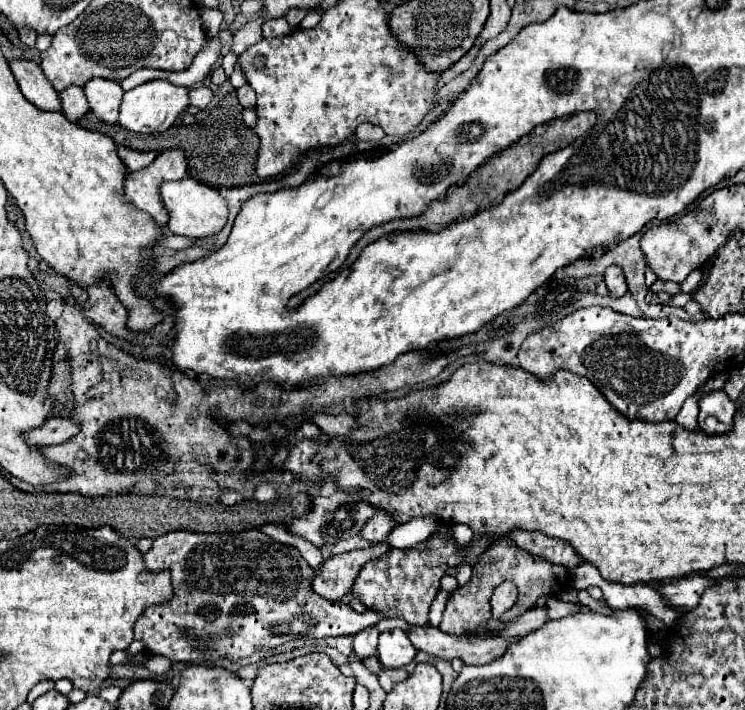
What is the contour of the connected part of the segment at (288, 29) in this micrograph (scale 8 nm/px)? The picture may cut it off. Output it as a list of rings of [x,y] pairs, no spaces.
[[[283,17],[281,19],[271,19],[271,21],[265,21],[263,25],[263,37],[287,37],[289,33],[297,31],[295,27],[291,27]]]

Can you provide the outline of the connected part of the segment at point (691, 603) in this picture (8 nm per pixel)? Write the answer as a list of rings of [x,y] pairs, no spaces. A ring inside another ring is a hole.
[[[693,575],[689,579],[681,579],[677,583],[665,585],[659,593],[671,601],[675,609],[681,613],[687,613],[689,609],[695,609],[695,605],[701,601],[701,593],[709,587],[713,587],[719,579],[709,579],[701,575]]]

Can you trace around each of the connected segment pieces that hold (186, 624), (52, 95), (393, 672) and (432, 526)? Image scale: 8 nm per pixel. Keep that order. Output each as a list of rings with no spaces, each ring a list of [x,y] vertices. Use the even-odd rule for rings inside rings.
[[[249,529],[241,533],[191,533],[171,531],[153,541],[153,547],[143,555],[145,571],[157,575],[161,571],[171,573],[173,597],[167,603],[147,607],[137,619],[133,633],[137,641],[145,643],[147,655],[163,655],[171,663],[203,665],[207,661],[229,659],[239,661],[251,657],[255,651],[271,651],[287,641],[295,639],[323,639],[337,635],[355,635],[381,621],[375,611],[357,615],[343,601],[327,601],[317,597],[311,589],[313,569],[299,555],[297,549],[281,545],[261,533]]]
[[[11,59],[9,67],[27,101],[41,107],[43,111],[61,111],[57,93],[37,63],[29,59]]]
[[[383,669],[379,673],[379,683],[389,693],[393,689],[393,685],[397,685],[399,681],[405,681],[405,677],[409,677],[409,673],[405,669]]]
[[[435,515],[411,519],[409,523],[397,525],[393,529],[393,533],[387,535],[387,543],[391,547],[409,547],[409,545],[415,545],[415,543],[423,543],[425,539],[429,539],[439,529],[439,525],[441,523]]]

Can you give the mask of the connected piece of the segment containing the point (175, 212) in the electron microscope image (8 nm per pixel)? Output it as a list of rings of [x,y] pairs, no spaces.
[[[185,177],[179,181],[167,181],[161,185],[161,201],[165,205],[165,209],[169,211],[169,229],[175,235],[183,235],[189,239],[203,239],[209,235],[215,235],[223,229],[223,225],[227,223],[227,203],[225,199],[219,195],[217,189],[207,187],[199,181],[195,181],[193,177]]]

